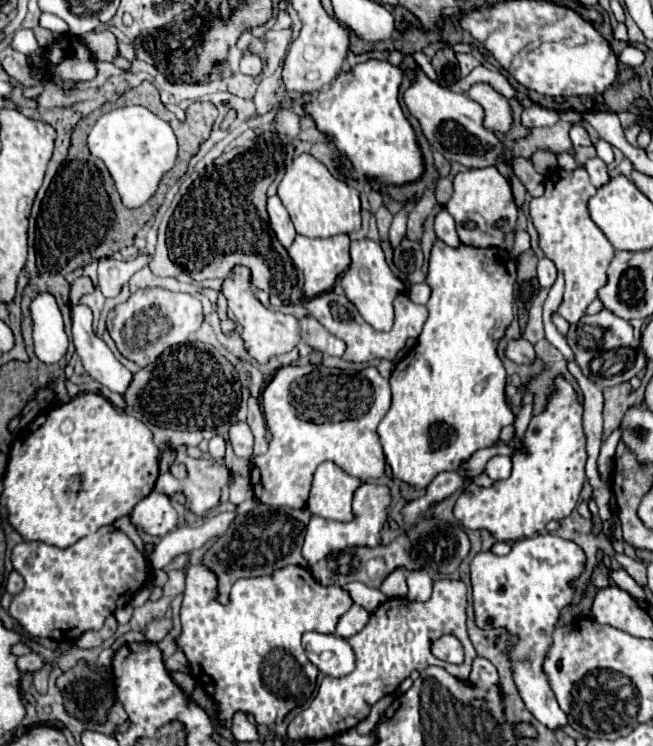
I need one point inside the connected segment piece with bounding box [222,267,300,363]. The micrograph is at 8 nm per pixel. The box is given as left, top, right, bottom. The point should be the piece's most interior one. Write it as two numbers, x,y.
266,333

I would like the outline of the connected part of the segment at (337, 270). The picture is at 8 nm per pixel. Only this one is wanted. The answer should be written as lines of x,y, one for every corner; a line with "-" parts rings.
296,235
294,243
288,247
288,255
292,257
294,265
304,273
304,293
306,297
316,297
328,289
332,289
334,281
346,271
350,265
350,255
348,255
348,245
350,237
348,235
334,235
328,239
310,239
304,235

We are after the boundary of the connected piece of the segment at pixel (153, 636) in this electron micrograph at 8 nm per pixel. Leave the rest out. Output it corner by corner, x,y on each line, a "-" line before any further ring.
166,617
162,621
152,621
145,631
146,640
150,641
150,643
158,643
160,639
166,637
166,633
170,629
172,629
172,621
166,619

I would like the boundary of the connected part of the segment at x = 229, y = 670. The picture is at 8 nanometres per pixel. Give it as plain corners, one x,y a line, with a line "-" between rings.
192,565
188,567
186,571
186,589
184,589
184,601
182,601
182,609
180,609
180,621
182,621
182,633
176,637
176,645
182,649
182,653
186,655
188,659
188,665
190,665
190,675
192,679
214,699
214,703
218,705
218,721
226,727
232,725
232,717
242,711
242,713
250,713
254,715
256,723
258,725
266,725
266,727
274,727
278,723
282,723
282,719
292,711
296,709
296,705
304,705
306,699
310,699
312,691
316,689
316,677
318,677
318,667
312,665
300,645
300,637
302,633
306,631
320,631
320,633
334,633
336,631
336,625
340,621
340,617
352,607
352,599
348,597
348,593
344,593
342,587
336,587
336,585
330,585
330,587
324,587
320,585
312,573
308,569
302,569
302,567
286,567
282,571
274,571
272,575
266,575
266,577
250,577
239,579
232,587
230,592
230,605
222,605
218,601
218,579
216,579
216,573
210,571
206,565

